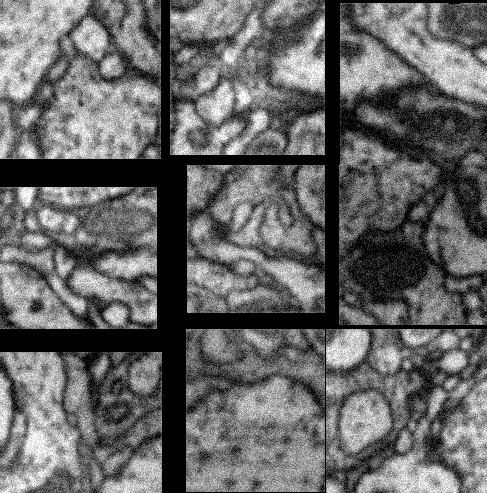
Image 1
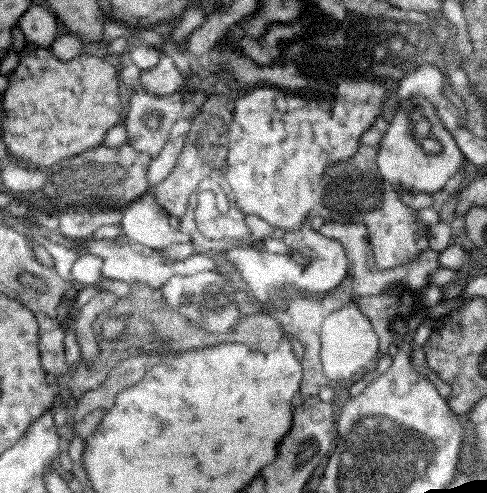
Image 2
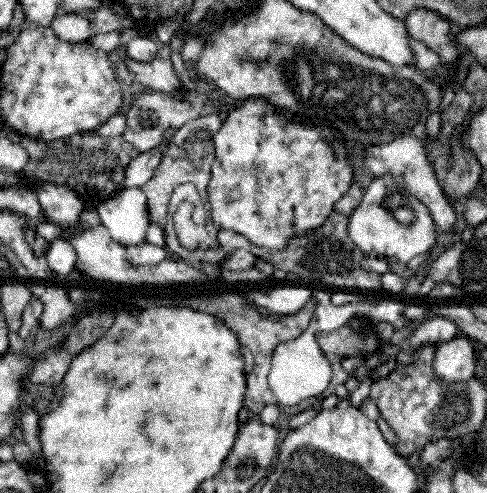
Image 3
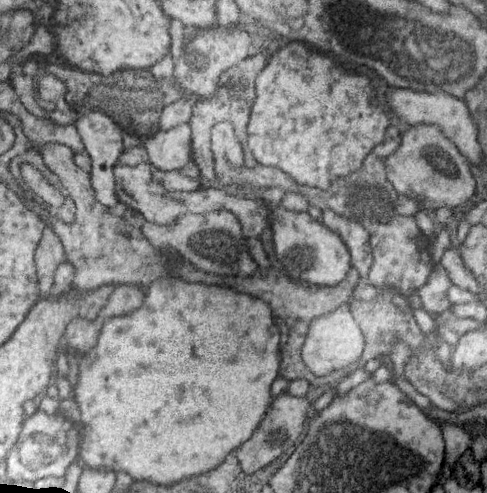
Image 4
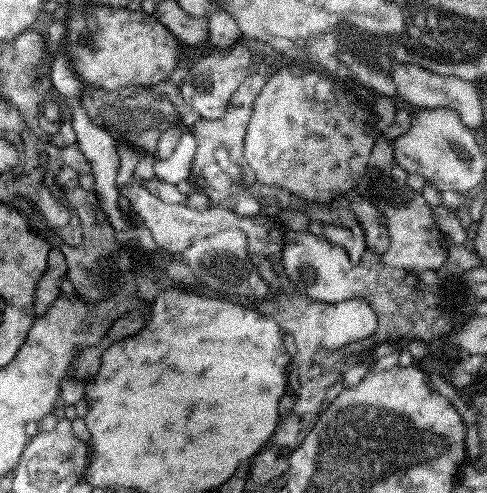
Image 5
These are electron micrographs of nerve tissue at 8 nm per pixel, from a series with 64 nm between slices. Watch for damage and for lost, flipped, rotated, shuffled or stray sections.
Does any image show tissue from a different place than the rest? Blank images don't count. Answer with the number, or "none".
none

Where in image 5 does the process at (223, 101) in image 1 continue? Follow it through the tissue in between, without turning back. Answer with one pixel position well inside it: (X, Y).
(192, 31)

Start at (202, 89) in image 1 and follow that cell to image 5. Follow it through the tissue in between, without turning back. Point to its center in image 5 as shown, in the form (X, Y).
(194, 3)

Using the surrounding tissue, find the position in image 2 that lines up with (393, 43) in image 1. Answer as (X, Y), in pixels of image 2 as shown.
(324, 0)

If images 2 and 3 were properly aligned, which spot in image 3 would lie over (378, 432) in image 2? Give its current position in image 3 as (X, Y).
(316, 465)

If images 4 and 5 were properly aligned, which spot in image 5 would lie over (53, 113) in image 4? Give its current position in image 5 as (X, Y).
(54, 133)

